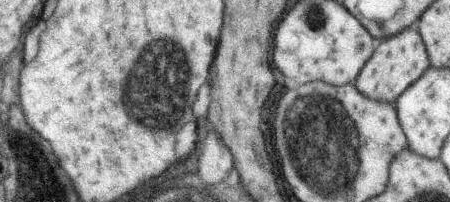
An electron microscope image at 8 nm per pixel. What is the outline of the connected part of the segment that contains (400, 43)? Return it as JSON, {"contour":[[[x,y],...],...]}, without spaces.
{"contour":[[[416,26],[393,38],[380,42],[372,59],[364,66],[354,84],[367,98],[377,102],[387,102],[395,105],[398,98],[411,85],[415,84],[430,68],[425,45],[419,36]]]}

